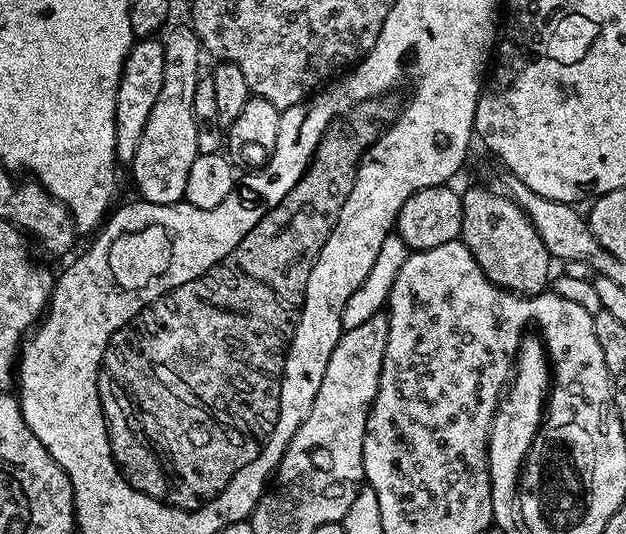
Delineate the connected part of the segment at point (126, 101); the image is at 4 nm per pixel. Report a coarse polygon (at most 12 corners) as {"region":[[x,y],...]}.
{"region":[[137,39],[116,92],[119,163],[133,163],[163,84],[163,43]]}

